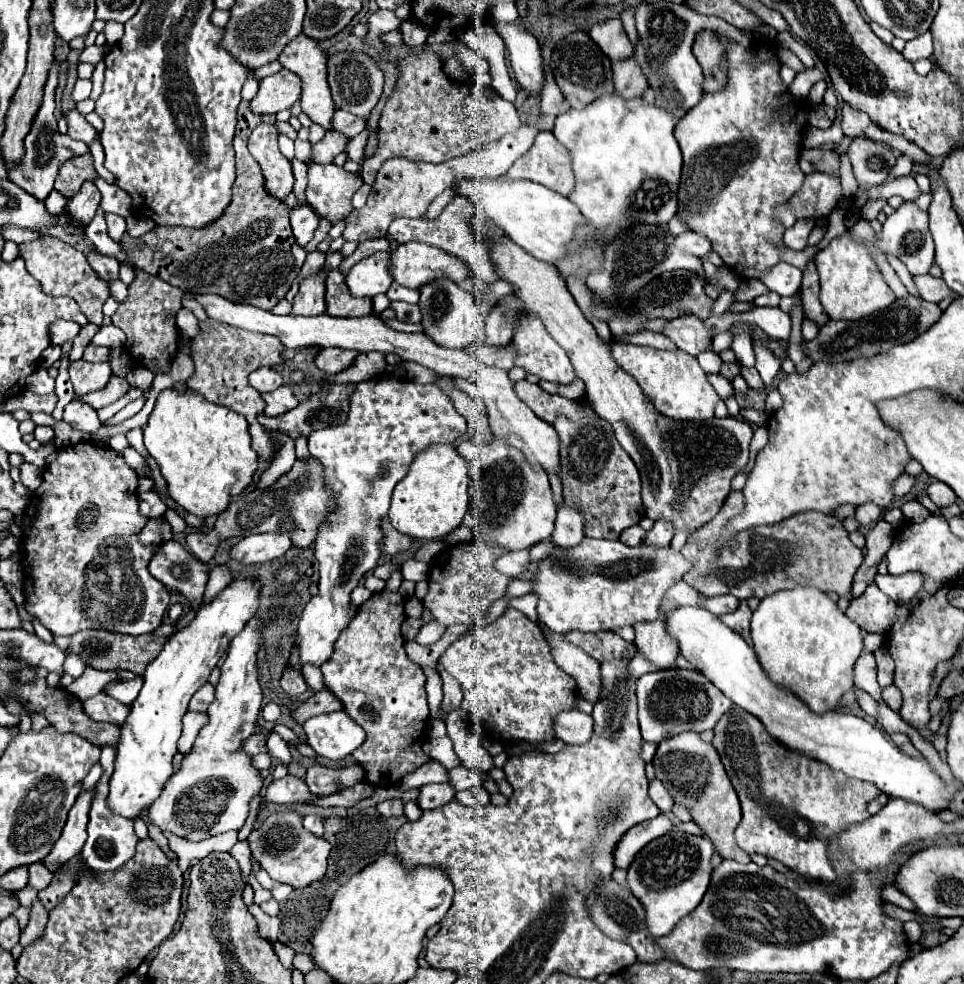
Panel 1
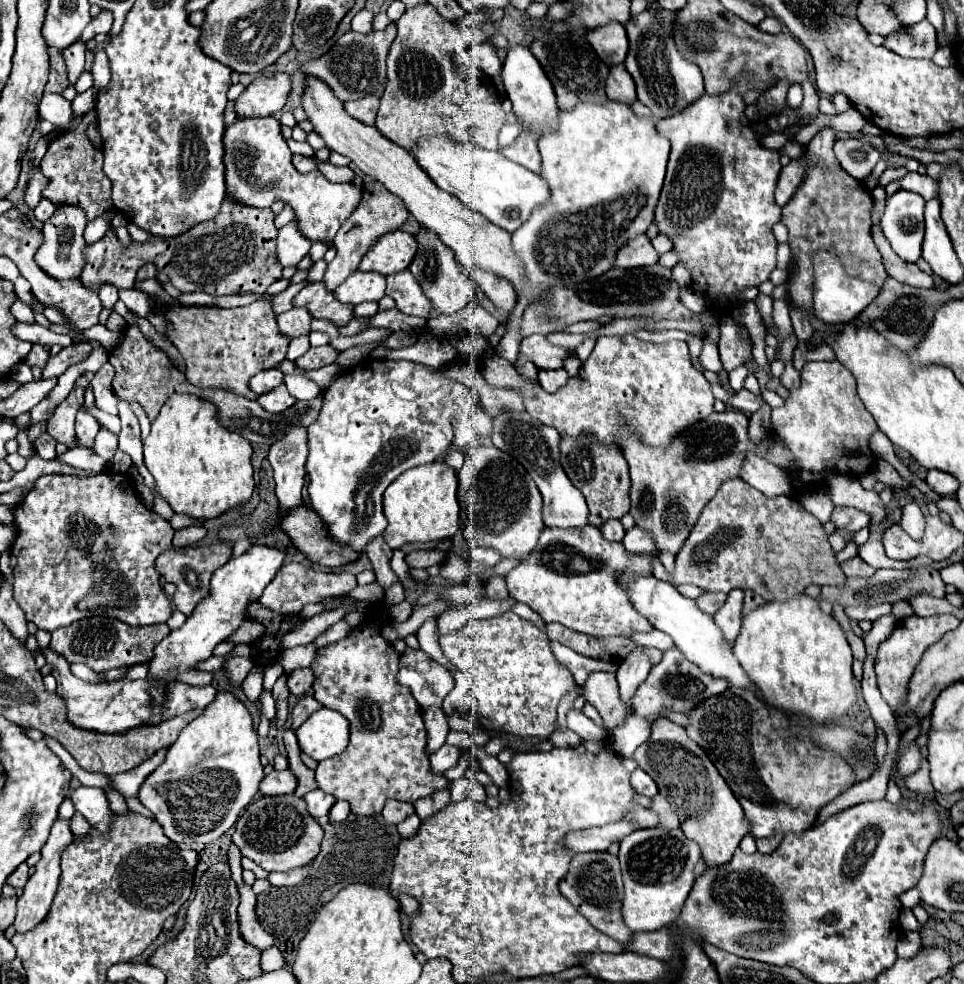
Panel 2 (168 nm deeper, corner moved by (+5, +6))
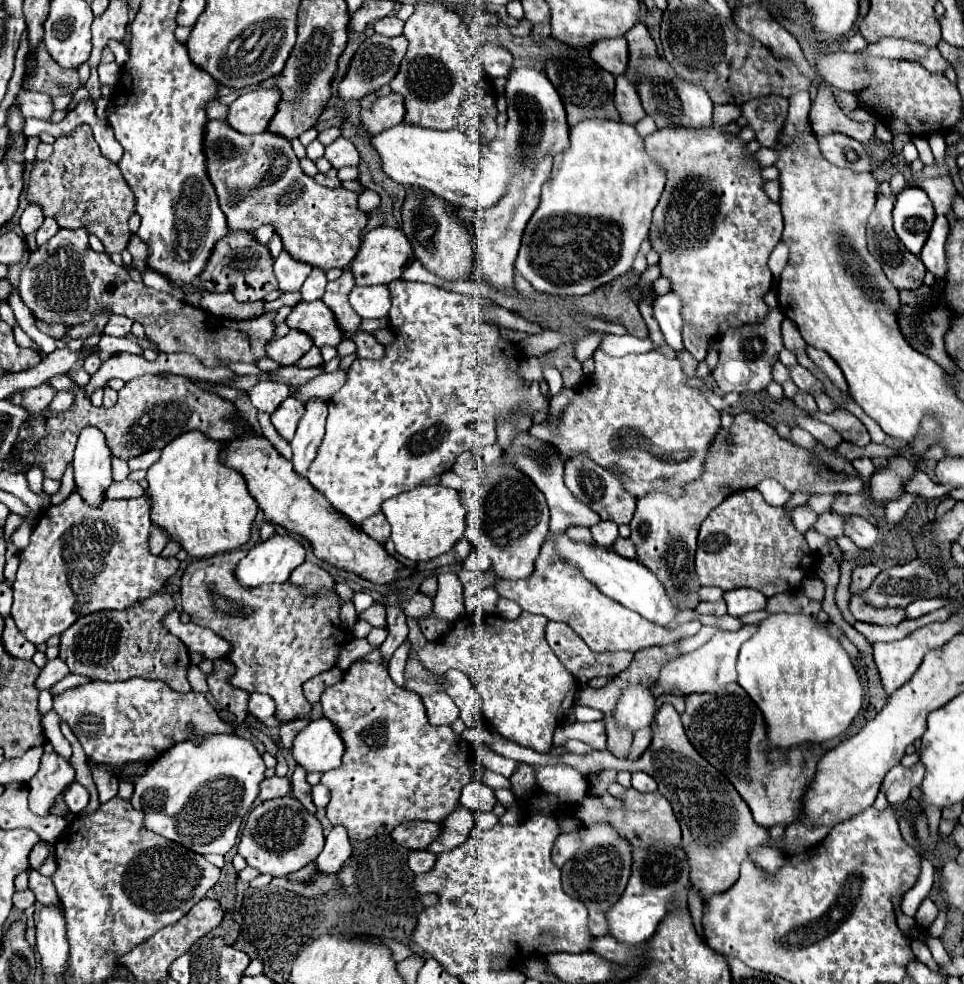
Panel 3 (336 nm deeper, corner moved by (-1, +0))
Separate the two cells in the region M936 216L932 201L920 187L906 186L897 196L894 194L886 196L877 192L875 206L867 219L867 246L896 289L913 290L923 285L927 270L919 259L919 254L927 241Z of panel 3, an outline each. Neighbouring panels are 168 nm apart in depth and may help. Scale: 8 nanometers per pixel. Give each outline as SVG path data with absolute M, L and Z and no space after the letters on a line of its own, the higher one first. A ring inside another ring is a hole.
M906 186L897 195L893 207L893 228L906 250L919 256L936 216L932 201L920 187Z
M877 192L877 198L872 214L867 219L866 238L868 249L874 258L880 262L884 274L892 285L899 290L913 290L923 285L923 280L927 272L926 266L919 259L919 256L906 250L900 238L897 237L893 228L893 207L897 196L882 195Z

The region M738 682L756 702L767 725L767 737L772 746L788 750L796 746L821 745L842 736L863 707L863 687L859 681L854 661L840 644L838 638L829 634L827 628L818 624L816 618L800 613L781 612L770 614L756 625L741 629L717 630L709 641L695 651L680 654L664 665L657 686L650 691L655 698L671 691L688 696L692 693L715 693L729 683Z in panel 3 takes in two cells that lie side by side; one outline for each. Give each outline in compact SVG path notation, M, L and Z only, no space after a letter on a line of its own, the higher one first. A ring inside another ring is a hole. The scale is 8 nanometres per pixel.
M781 612L770 614L767 619L764 619L764 621L758 624L755 635L741 645L739 652L736 665L738 685L746 690L746 693L752 698L752 701L756 702L756 706L759 707L760 713L763 714L764 721L767 725L768 740L777 749L788 750L796 746L821 745L822 743L826 743L826 741L836 739L836 737L842 736L846 730L849 731L853 720L860 714L861 707L863 707L863 687L859 681L854 661L851 660L838 638L831 636L827 628L818 624L816 618L800 613L790 614L788 612Z
M745 625L741 629L717 630L709 641L695 651L680 654L664 665L657 680L657 686L650 691L655 698L671 691L679 691L688 696L692 693L715 693L729 683L737 682L737 658L741 645L755 635L758 625Z

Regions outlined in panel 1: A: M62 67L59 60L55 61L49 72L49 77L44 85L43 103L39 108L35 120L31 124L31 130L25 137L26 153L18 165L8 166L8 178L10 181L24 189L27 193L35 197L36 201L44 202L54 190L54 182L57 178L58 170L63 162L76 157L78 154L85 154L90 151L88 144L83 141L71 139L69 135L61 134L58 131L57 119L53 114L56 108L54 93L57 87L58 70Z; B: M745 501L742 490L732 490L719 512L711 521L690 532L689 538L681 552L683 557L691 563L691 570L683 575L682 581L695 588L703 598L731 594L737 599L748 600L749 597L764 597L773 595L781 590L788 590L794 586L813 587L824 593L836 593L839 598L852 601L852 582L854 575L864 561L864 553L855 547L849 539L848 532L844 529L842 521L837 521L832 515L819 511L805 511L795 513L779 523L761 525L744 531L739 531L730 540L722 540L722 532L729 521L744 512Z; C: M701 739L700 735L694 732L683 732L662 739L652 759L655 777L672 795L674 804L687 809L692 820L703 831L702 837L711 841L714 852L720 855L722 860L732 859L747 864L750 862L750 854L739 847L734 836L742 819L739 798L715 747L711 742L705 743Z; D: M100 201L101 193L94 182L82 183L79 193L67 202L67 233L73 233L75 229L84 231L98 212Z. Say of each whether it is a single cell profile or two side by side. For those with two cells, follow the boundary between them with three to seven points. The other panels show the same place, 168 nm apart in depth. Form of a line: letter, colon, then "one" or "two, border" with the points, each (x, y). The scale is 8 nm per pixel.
A: one
B: one
C: one
D: one

